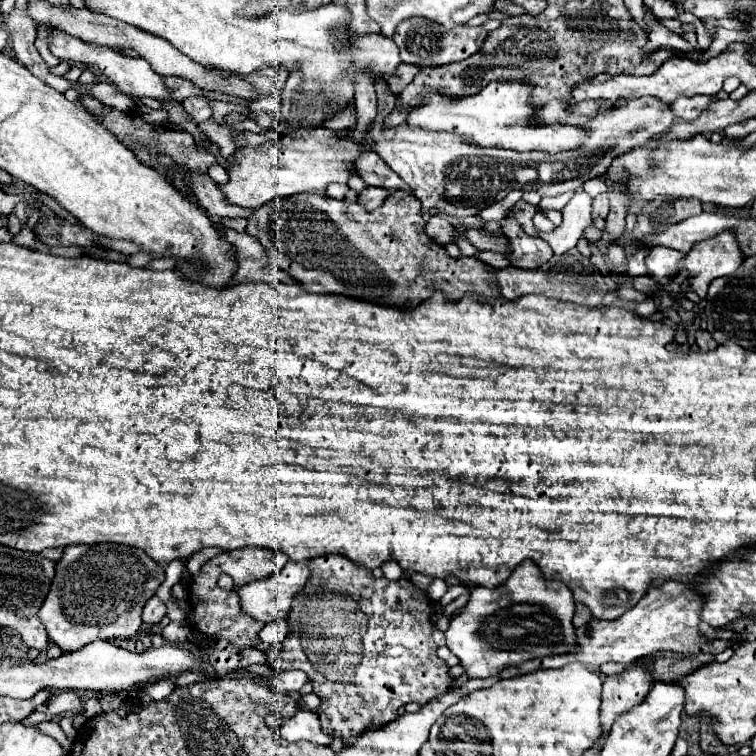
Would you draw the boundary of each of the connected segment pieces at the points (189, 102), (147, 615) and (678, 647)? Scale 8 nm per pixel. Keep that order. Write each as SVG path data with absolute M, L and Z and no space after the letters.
M204 95L188 97L188 99L184 101L184 109L186 109L186 113L188 113L196 123L202 123L202 121L206 121L208 117L212 117L212 99L210 99L210 97L204 97Z
M152 597L148 599L148 603L144 605L144 611L142 611L142 621L144 623L160 623L160 619L166 615L166 605L160 601L160 597Z
M666 581L662 587L652 587L632 609L614 621L590 619L590 623L578 627L580 649L574 651L578 661L600 667L606 661L616 661L630 665L632 661L652 655L656 651L676 651L676 653L708 653L712 651L714 639L704 635L698 625L702 623L700 613L704 599L694 587L682 581Z

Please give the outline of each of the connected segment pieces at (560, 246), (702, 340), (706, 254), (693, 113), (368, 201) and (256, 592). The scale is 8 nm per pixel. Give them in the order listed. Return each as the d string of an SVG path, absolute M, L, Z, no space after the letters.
M584 191L576 193L570 203L562 209L562 225L556 227L552 233L538 231L538 237L546 239L550 243L555 255L568 252L570 247L576 245L576 241L582 235L582 229L586 229L592 223L592 197Z
M704 329L696 331L696 345L698 345L700 351L710 351L710 349L718 347L718 343L712 339L712 335L708 331L704 331Z
M726 229L706 241L696 243L680 267L688 271L688 277L692 279L690 283L698 297L706 297L710 281L732 275L740 267L742 259L744 257L734 229Z
M692 95L692 97L676 99L672 103L672 107L674 107L674 115L678 115L686 121L694 121L710 107L710 103L712 103L712 99L708 95Z
M366 187L362 193L360 193L360 203L368 209L368 211L372 211L374 207L378 207L378 205L382 205L382 201L390 195L392 191L388 191L388 189L378 189L378 187Z
M288 561L286 567L278 571L278 575L242 585L238 595L244 615L260 623L272 623L286 617L292 595L304 587L308 577L310 569L306 563Z

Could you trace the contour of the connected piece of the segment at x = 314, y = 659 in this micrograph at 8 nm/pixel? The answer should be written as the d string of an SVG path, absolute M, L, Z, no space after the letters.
M366 579L364 595L360 595L360 591L358 595L354 595L354 591L348 591L348 595L356 603L360 603L360 611L368 615L366 621L362 621L364 625L356 623L356 639L284 639L280 651L266 651L268 661L276 671L302 669L308 675L314 685L314 693L322 699L318 717L320 727L326 735L340 737L346 741L356 739L370 729L384 727L386 723L394 721L398 717L398 707L410 701L426 705L430 699L446 693L452 683L452 677L448 675L448 665L436 655L438 645L430 639L432 607L426 591L418 589L408 579L400 579L398 589L392 581L384 583L388 585L384 585L382 589L380 579Z

